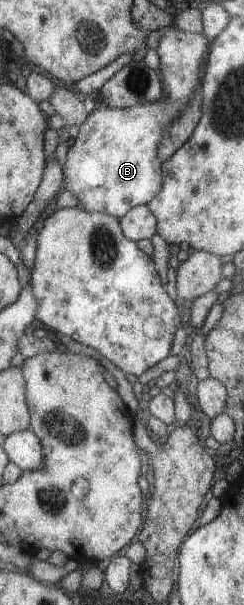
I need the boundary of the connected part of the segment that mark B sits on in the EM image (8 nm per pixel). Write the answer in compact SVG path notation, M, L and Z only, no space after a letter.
M164 30L160 37L156 37L154 46L159 58L159 72L162 89L160 98L141 105L128 108L98 107L94 109L78 126L78 135L74 137L72 145L68 147L61 173L64 188L76 197L76 207L86 212L104 213L116 219L123 218L132 207L144 204L155 198L162 185L162 176L159 166L161 162L156 157L156 147L163 134L163 127L177 116L185 104L195 94L195 88L201 83L202 68L199 64L203 57L208 57L206 37L201 34L184 32L181 30Z

